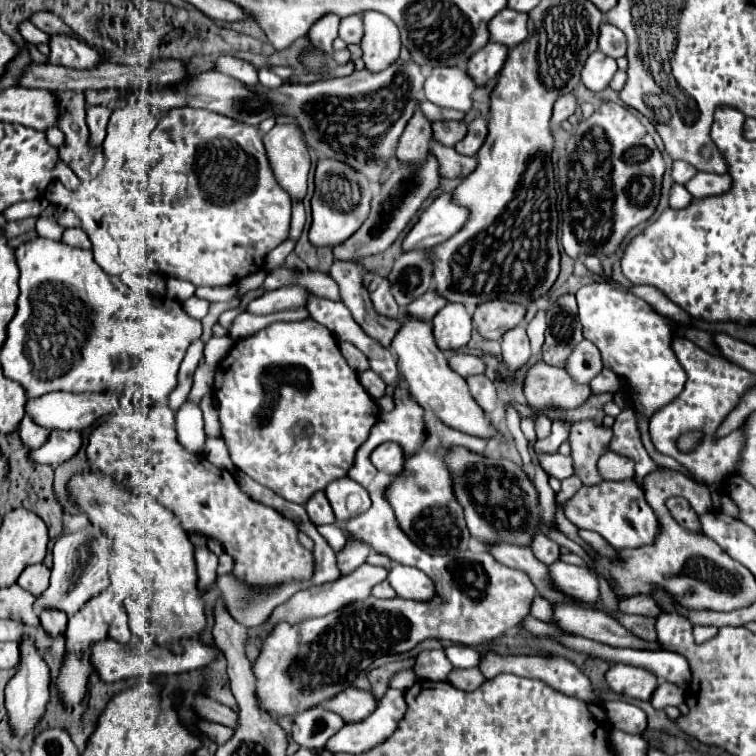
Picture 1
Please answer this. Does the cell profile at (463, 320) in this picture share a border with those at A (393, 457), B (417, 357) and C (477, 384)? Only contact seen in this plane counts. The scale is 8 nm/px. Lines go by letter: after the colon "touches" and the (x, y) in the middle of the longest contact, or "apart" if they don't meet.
A: apart
B: touches (435, 341)
C: apart

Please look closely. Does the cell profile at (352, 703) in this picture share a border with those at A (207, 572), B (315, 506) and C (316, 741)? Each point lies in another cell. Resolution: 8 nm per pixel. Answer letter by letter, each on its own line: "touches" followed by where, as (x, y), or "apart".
A: apart
B: apart
C: touches (334, 712)

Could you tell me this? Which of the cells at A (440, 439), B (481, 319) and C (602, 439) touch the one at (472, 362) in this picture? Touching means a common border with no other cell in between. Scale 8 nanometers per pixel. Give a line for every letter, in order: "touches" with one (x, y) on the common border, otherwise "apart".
A: apart
B: apart
C: apart

